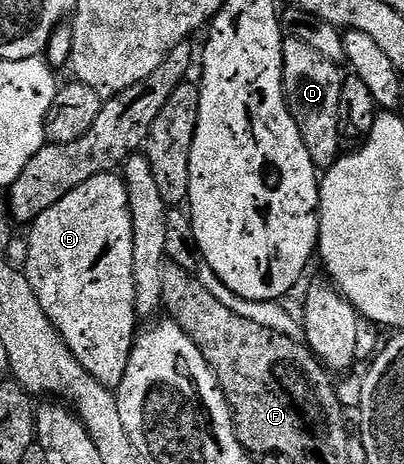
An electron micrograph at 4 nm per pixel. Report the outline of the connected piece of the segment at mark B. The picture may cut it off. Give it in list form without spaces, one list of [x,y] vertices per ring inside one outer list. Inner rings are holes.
[[[117,172],[87,178],[83,186],[75,186],[71,194],[59,198],[51,210],[43,210],[28,232],[29,253],[25,256],[23,271],[31,282],[31,290],[35,290],[35,298],[39,298],[39,306],[43,306],[43,314],[47,314],[49,321],[56,326],[83,370],[103,386],[116,390],[123,382],[123,374],[127,374],[127,362],[139,332],[135,274],[131,266],[135,242],[131,234],[129,195],[124,179]]]

